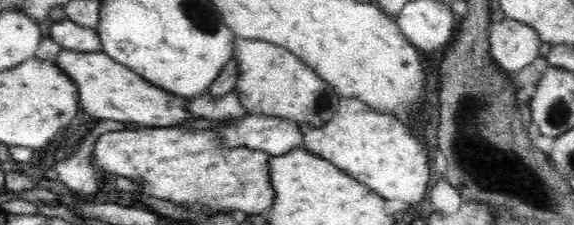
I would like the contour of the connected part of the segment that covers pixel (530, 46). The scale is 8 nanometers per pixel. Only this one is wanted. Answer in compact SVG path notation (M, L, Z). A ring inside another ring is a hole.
M509 18L490 23L489 44L493 62L509 75L536 61L542 45L535 29Z

